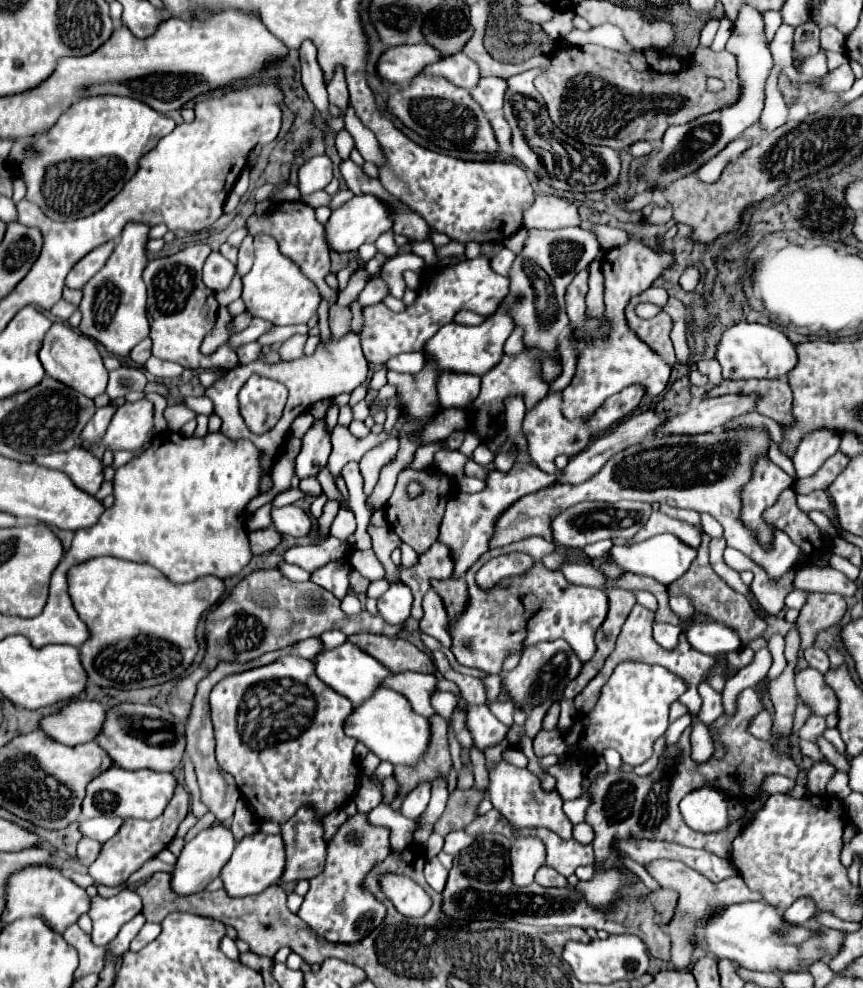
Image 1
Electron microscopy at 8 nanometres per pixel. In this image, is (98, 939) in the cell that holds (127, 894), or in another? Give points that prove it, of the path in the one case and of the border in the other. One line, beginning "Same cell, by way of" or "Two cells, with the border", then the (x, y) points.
Same cell, by way of (103, 927), (97, 938)

